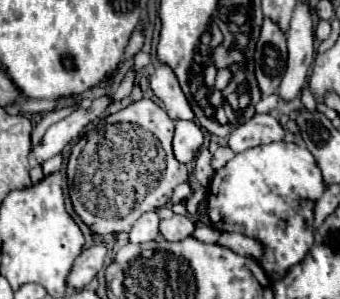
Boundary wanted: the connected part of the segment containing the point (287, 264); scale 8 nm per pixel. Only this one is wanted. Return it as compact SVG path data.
M273 142L269 146L255 146L253 150L235 154L233 160L215 172L207 190L207 214L213 228L221 232L241 232L257 240L263 246L263 256L259 260L261 268L271 274L273 280L281 280L287 270L301 262L313 246L313 210L323 192L323 174L313 154L293 142Z

